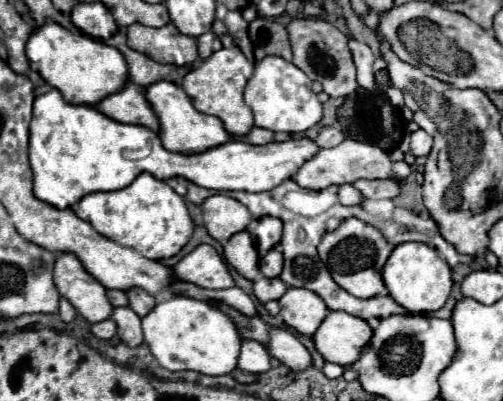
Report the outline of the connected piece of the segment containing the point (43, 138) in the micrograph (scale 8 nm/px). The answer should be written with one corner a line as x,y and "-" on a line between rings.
51,89
49,93
35,97
33,119
31,119
31,127
29,127
29,161
31,161
31,169
33,169
33,193
37,199
41,199
57,209
67,209
67,207
75,205
81,197
95,193
95,191
123,189
143,171
151,173
157,179
163,179
163,181
179,175
201,187
217,189
217,191
271,191
281,181
291,179
295,175
295,171
299,171
299,167
307,159
311,159
319,153
319,149
321,147
313,139
303,137
303,139
289,139
283,143
267,143
267,145
251,145
251,143
233,139
233,141
227,141
205,153
193,153
193,155
173,153
161,145
155,131
151,131
143,125
125,125
125,123
113,121
107,115
95,111
95,107
71,105
71,103
63,101
63,97
57,89

